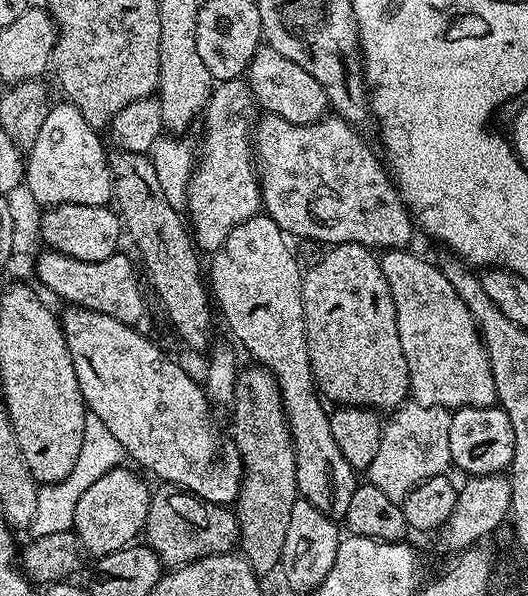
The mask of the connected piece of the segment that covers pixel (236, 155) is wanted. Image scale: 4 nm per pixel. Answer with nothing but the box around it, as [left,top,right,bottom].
[187,78,261,253]

